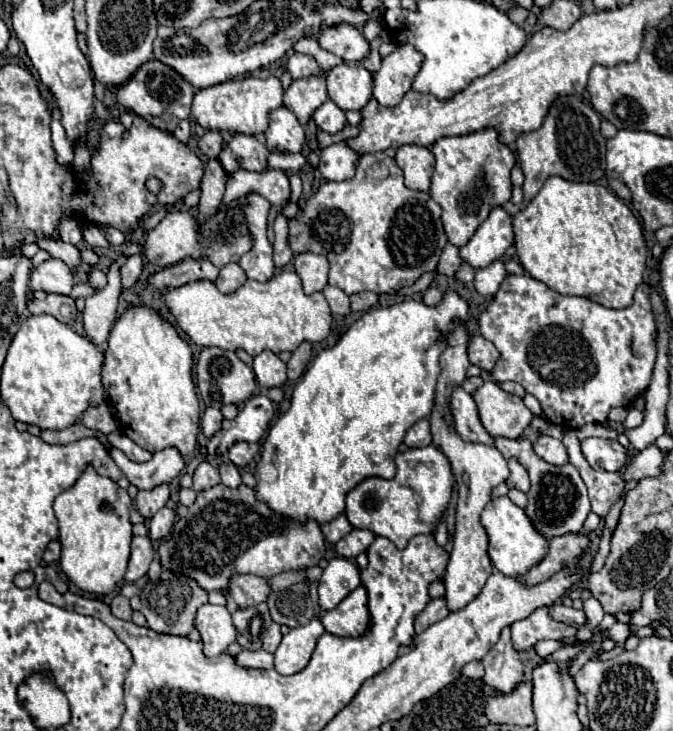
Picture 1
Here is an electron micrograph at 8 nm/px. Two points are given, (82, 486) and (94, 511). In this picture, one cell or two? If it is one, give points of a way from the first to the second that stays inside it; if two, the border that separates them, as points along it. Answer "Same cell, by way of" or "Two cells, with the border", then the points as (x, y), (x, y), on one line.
Same cell, by way of (86, 498)

